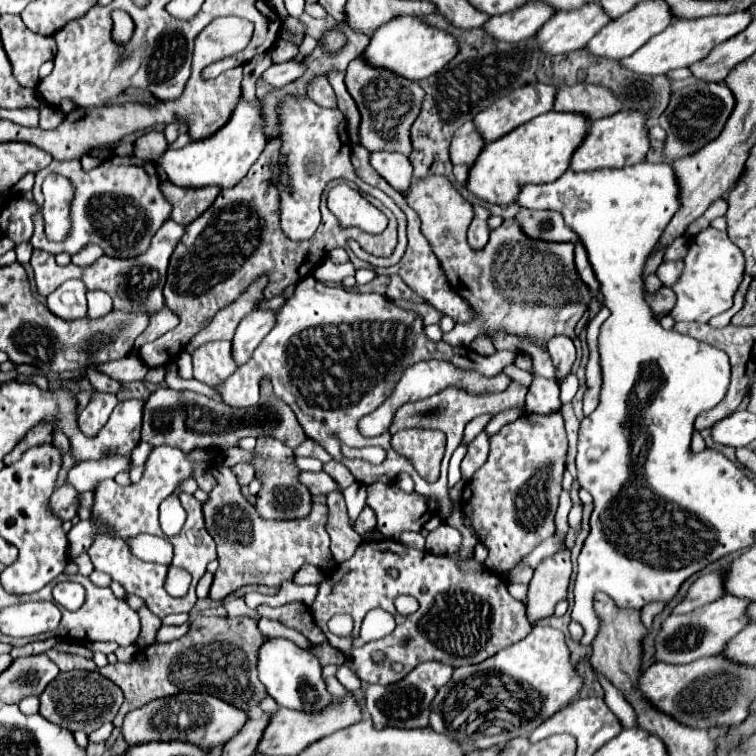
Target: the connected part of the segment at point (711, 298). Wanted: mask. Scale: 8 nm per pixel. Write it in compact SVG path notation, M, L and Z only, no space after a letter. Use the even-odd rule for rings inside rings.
M708 227L690 243L684 263L686 267L680 281L672 285L672 291L676 293L676 305L670 311L670 317L674 321L708 323L714 315L724 313L732 305L732 295L736 293L744 275L742 251L726 237L726 231Z

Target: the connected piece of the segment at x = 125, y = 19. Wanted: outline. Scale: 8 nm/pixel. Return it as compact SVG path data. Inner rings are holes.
M112 11L112 19L114 19L114 31L112 31L112 39L116 45L128 45L134 33L134 21L130 19L128 13L124 11Z

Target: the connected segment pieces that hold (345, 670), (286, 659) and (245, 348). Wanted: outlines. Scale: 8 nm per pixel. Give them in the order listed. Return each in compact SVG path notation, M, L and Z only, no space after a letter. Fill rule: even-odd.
M342 664L338 667L336 677L346 689L356 695L358 703L364 708L365 698L361 688L361 681L351 672L346 664Z
M268 637L258 653L258 677L268 689L268 695L280 705L296 711L322 711L334 703L334 695L326 689L320 661L308 651L294 645L290 639Z
M252 311L238 323L232 337L232 357L238 367L252 357L254 349L260 345L260 341L268 335L272 327L274 327L272 311Z

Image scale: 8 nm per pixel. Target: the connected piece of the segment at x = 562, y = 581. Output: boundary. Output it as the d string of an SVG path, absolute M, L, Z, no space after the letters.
M568 549L544 559L536 567L526 595L526 615L530 623L554 615L556 603L566 599L570 573L572 563Z

